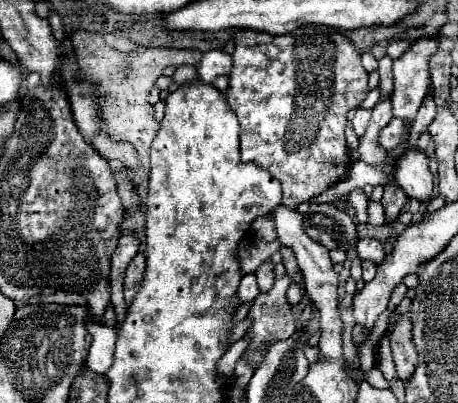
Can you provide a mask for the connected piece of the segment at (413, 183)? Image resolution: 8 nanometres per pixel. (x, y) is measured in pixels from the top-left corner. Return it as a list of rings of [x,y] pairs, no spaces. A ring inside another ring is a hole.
[[[407,150],[397,162],[397,184],[405,192],[407,198],[415,198],[419,202],[429,202],[433,194],[433,174],[429,172],[429,160],[421,150]]]

